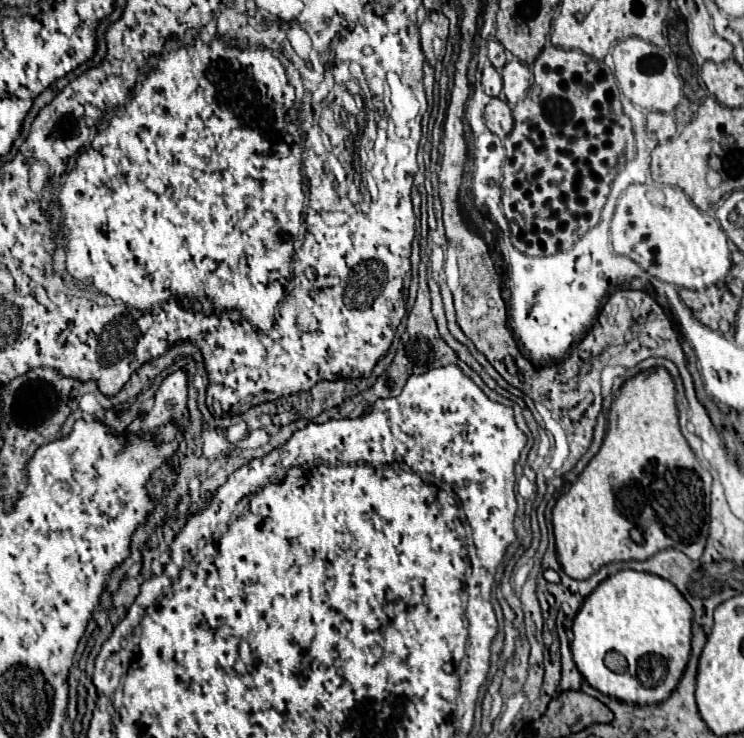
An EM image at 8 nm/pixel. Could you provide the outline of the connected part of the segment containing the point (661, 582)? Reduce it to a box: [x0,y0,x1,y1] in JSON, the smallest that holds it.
[570,570,692,704]

